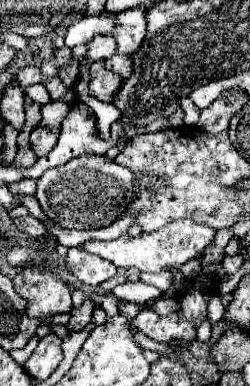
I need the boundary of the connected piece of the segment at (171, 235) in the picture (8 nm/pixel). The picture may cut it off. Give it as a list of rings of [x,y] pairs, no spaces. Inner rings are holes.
[[[178,219],[174,223],[164,225],[162,229],[154,231],[154,233],[144,233],[140,237],[122,235],[122,237],[118,237],[114,241],[88,241],[88,243],[82,245],[82,249],[88,251],[88,253],[98,255],[102,259],[108,259],[116,267],[160,273],[160,271],[166,271],[166,269],[176,269],[176,267],[184,265],[190,259],[196,259],[212,243],[214,233],[216,231],[210,229],[210,227],[196,225],[194,221]]]

